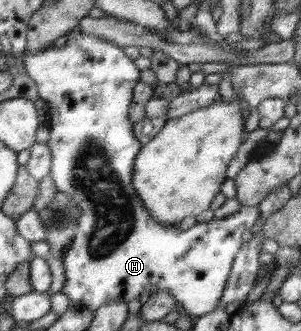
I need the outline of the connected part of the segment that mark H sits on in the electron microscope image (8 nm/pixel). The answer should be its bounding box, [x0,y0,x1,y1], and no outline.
[24,33,260,314]

